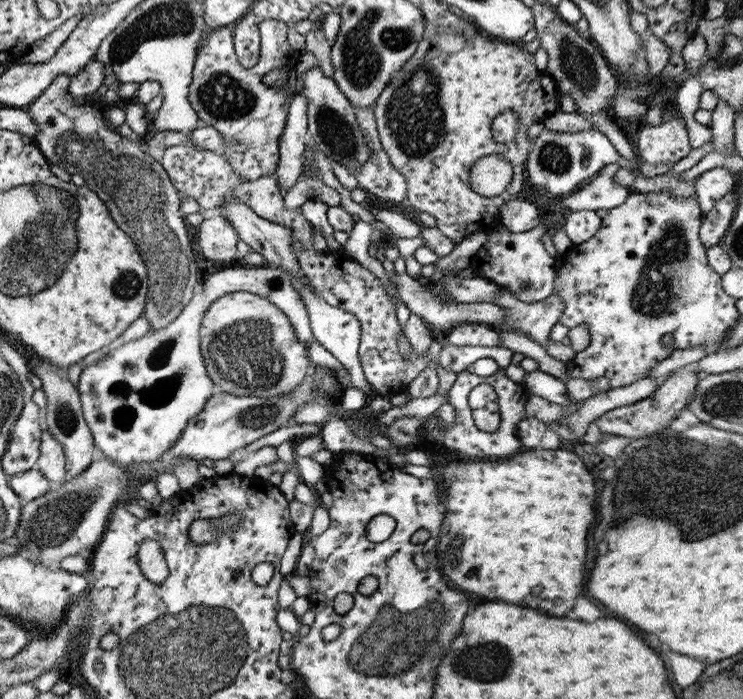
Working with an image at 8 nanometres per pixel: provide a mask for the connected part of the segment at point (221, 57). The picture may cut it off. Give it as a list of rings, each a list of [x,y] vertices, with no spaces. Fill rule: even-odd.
[[[267,18],[259,23],[257,63],[250,68],[242,68],[232,48],[232,26],[217,26],[200,40],[187,99],[199,122],[212,127],[227,144],[217,153],[229,160],[229,166],[241,176],[241,180],[254,182],[276,171],[279,162],[277,142],[286,128],[290,103],[286,88],[277,87],[275,83],[266,86],[261,83],[261,78],[290,65],[295,55],[290,52],[285,39],[287,23]]]

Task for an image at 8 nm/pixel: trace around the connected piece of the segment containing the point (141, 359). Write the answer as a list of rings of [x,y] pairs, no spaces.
[[[227,265],[209,274],[205,281],[201,282],[201,291],[193,291],[187,305],[179,311],[179,315],[171,323],[167,323],[167,326],[160,330],[147,332],[140,338],[109,348],[107,353],[85,367],[79,374],[76,390],[81,402],[82,417],[91,433],[95,448],[115,466],[133,468],[137,464],[151,464],[159,460],[163,452],[167,452],[175,444],[189,418],[193,418],[203,410],[205,400],[216,391],[216,388],[204,367],[198,329],[207,308],[214,300],[235,291],[245,291],[263,297],[285,313],[294,329],[294,336],[300,342],[308,343],[313,340],[305,303],[301,300],[299,291],[291,286],[289,275],[284,270],[273,266],[248,268]]]

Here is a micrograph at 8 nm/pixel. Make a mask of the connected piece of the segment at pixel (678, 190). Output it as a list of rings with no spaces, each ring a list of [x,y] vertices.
[[[708,140],[699,148],[691,149],[689,154],[673,164],[671,169],[665,173],[657,175],[637,175],[632,181],[634,192],[644,193],[661,193],[662,191],[672,193],[675,197],[681,199],[693,199],[694,187],[691,183],[683,181],[679,174],[688,168],[691,168],[707,152],[713,151],[711,140]]]

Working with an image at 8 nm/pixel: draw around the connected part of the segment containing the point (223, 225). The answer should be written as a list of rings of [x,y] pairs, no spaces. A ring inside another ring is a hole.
[[[223,215],[203,219],[196,229],[197,244],[205,258],[228,264],[237,257],[235,244],[238,236]]]

